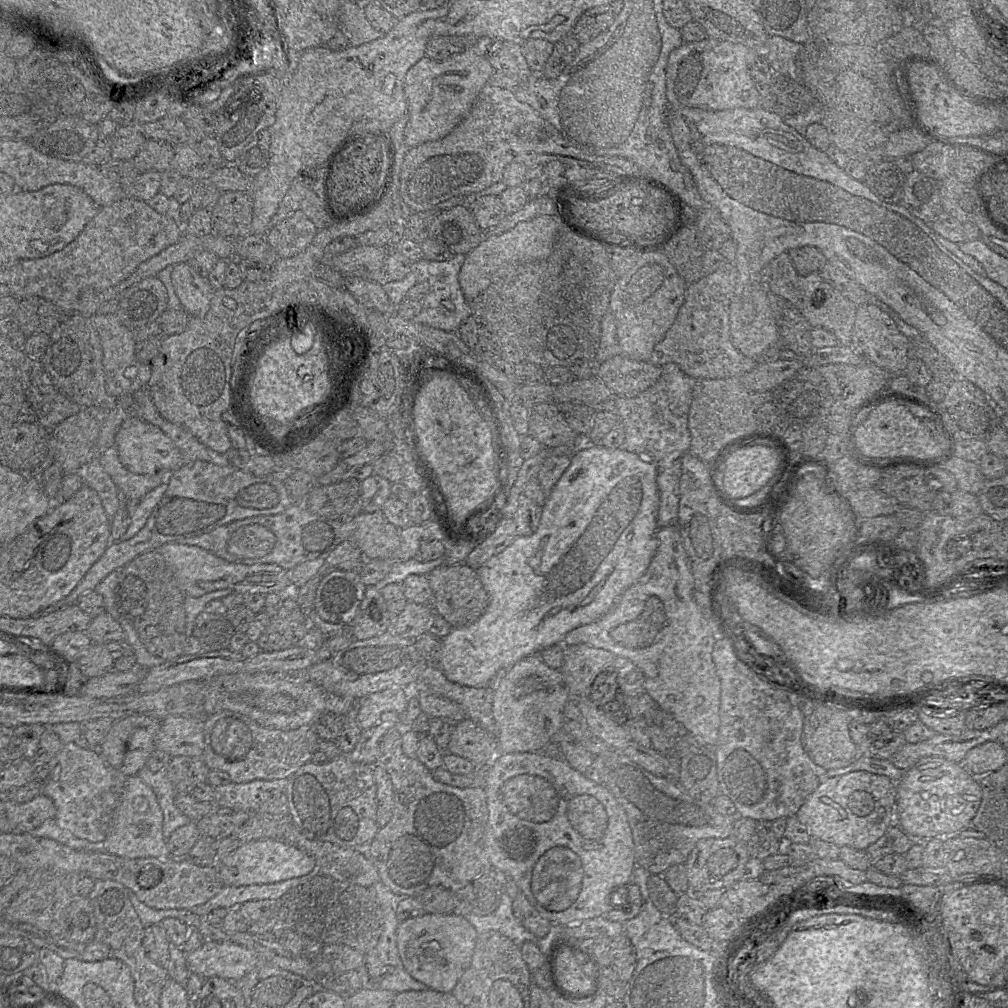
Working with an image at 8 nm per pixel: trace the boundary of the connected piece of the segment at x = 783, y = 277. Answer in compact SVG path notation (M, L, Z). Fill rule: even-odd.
M787 252L774 258L770 263L771 279L767 290L781 296L794 305L806 318L812 328L823 328L833 333L838 345L850 346L852 330L858 306L844 297L835 287L825 281L820 273L800 275Z

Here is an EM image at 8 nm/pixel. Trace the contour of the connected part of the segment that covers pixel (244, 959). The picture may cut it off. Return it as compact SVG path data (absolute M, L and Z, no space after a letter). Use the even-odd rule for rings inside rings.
M206 940L198 949L186 952L190 972L207 979L221 977L236 981L263 961L251 950L231 941Z

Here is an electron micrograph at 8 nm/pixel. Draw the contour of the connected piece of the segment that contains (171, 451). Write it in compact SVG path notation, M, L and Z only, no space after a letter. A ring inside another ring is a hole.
M130 418L121 426L115 436L115 447L121 464L134 474L171 474L184 464L173 441L160 428L140 418Z

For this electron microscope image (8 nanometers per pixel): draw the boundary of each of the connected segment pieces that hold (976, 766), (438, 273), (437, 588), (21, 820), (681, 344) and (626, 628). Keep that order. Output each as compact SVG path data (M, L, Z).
M986 741L971 748L965 755L963 765L975 777L996 771L1007 763L1007 755L1001 744Z
M457 254L453 255L451 259L446 261L429 261L423 259L414 262L411 266L410 272L404 279L383 283L383 290L394 307L397 307L404 301L409 289L421 282L428 282L430 289L423 300L422 311L418 316L414 317L412 321L446 332L457 332L460 324L472 315L469 303L465 300L458 281L458 275L464 261L465 255Z
M465 563L441 565L428 573L426 578L434 593L434 612L445 619L452 628L467 626L478 620L486 611L489 595L477 572Z
M44 794L26 803L4 799L4 807L11 829L15 832L29 833L47 819L54 819L56 815L53 801Z
M726 262L719 269L688 284L685 300L665 337L655 345L649 362L664 366L676 363L695 379L738 378L759 362L738 351L731 342L729 309L737 282L734 263Z
M677 525L658 528L659 546L643 576L627 589L604 616L568 632L561 645L588 645L633 662L645 675L645 692L658 707L671 713L700 743L715 746L720 725L721 681L712 658L718 633L694 600L694 577Z

